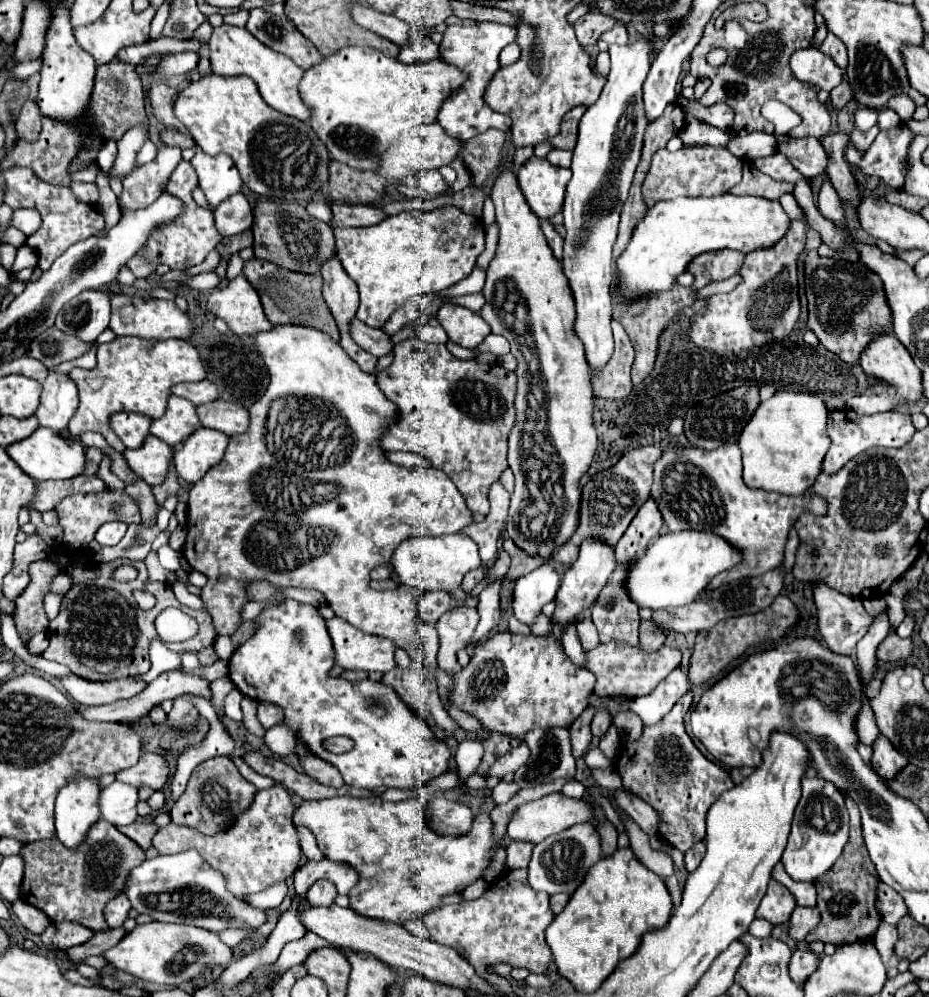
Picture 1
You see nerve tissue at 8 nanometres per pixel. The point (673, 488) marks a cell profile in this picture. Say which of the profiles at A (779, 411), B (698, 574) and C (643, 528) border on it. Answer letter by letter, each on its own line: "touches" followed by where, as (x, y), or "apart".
A: touches (773, 491)
B: touches (718, 536)
C: touches (659, 511)

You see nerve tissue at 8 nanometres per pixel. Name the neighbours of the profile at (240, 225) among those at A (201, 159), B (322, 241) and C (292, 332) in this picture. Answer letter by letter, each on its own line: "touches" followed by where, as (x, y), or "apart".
A: touches (227, 198)
B: touches (253, 219)
C: apart

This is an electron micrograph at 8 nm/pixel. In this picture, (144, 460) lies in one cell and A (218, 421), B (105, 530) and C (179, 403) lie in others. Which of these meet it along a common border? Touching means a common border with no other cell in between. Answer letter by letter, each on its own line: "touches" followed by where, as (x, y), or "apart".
A: apart
B: apart
C: touches (162, 440)

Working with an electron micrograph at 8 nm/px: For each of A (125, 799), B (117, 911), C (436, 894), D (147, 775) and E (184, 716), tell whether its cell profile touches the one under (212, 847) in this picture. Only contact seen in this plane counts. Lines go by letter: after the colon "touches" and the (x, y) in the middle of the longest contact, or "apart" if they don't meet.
A: apart
B: apart
C: touches (292, 817)
D: apart
E: apart

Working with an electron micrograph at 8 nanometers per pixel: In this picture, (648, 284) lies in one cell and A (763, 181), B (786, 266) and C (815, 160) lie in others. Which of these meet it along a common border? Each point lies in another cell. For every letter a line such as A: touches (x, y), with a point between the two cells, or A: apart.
A: touches (753, 195)
B: touches (775, 244)
C: apart

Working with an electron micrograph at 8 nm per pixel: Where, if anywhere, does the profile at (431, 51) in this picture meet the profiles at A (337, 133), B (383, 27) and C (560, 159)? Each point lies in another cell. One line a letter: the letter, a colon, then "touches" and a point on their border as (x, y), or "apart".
A: touches (407, 63)
B: touches (407, 42)
C: apart

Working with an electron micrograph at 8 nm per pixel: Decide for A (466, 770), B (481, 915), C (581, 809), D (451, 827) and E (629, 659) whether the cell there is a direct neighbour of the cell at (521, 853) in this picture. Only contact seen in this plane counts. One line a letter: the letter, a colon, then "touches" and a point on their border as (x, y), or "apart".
A: apart
B: touches (517, 868)
C: touches (524, 840)
D: apart
E: apart

